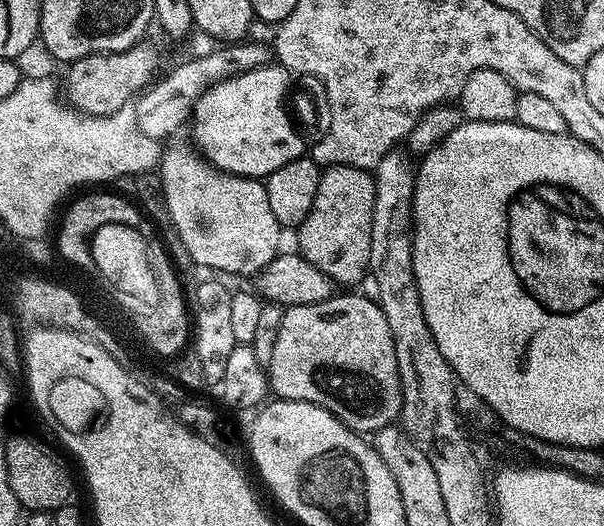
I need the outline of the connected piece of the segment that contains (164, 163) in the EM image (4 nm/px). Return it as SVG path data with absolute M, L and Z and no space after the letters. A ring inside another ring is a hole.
M189 146L167 147L158 167L172 230L186 244L186 252L197 267L209 266L224 274L259 274L282 250L282 228L274 220L264 182L219 170Z

